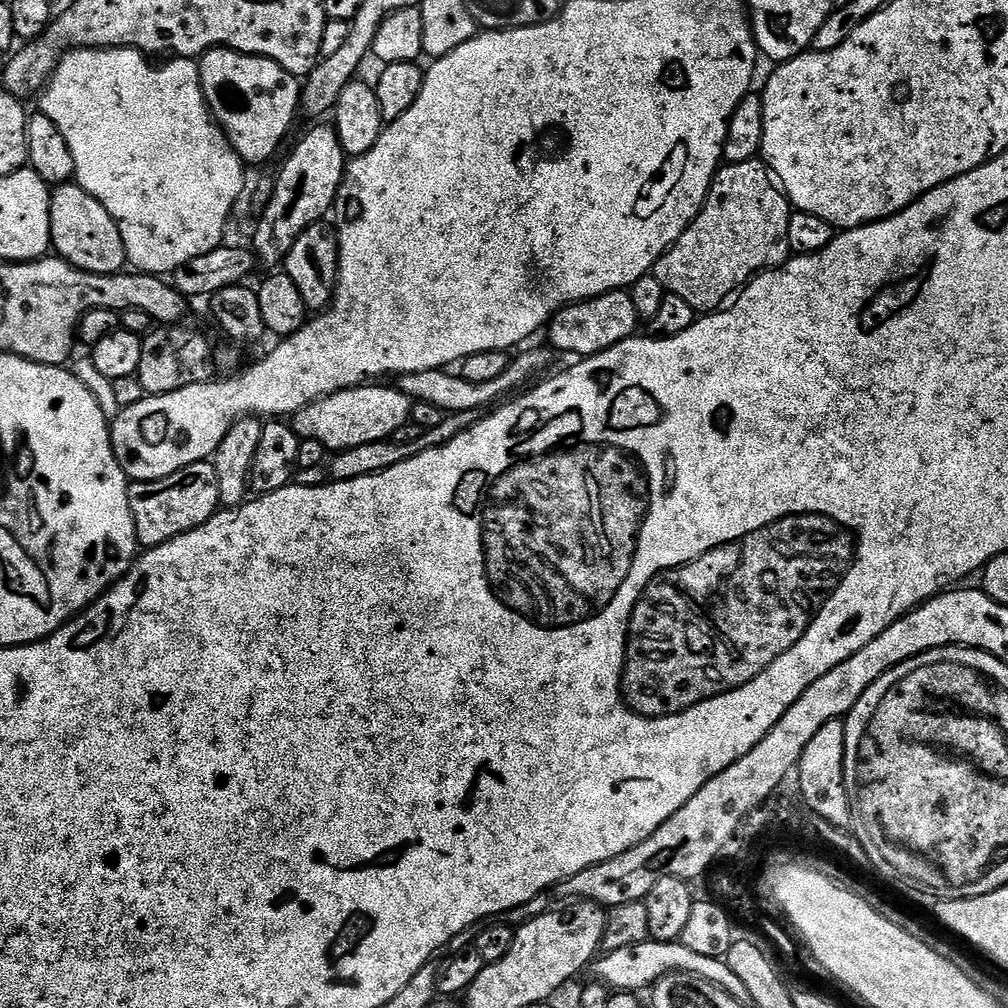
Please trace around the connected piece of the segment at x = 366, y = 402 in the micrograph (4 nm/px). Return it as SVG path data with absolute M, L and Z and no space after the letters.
M376 382L359 388L347 388L315 400L294 417L294 427L301 440L317 440L329 453L345 452L354 446L366 446L366 442L390 440L400 427L409 423L408 416L414 408L405 392L399 387L379 388Z

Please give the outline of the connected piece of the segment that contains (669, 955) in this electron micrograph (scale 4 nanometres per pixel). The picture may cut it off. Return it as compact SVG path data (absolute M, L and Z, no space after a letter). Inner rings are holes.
M649 938L639 942L638 945L623 947L613 952L604 952L595 961L595 968L595 979L616 992L640 994L643 993L643 988L651 989L661 978L669 976L671 972L685 972L688 976L697 976L726 990L726 994L730 994L730 998L734 998L746 1006L752 1004L750 993L746 990L744 983L738 979L738 974L734 974L734 970L730 970L727 959L705 958L703 954L697 954L694 950L690 950L690 946L681 944L679 940L662 942Z

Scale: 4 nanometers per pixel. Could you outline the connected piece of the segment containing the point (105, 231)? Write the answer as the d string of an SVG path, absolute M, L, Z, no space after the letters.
M75 182L62 184L52 192L50 226L52 248L59 259L73 264L78 270L94 274L125 271L128 255L114 218L106 214L106 206L102 206L102 202L86 194L86 190L82 190L79 184Z

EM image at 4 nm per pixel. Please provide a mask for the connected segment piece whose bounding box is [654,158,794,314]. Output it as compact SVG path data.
M755 158L737 164L725 163L712 179L708 197L698 218L692 221L682 238L678 238L678 242L674 242L662 254L662 258L658 258L654 275L664 287L665 293L673 292L678 294L678 298L686 298L686 302L690 302L698 314L711 314L723 309L752 277L788 263L788 231L793 211L787 196L774 183L763 159Z

